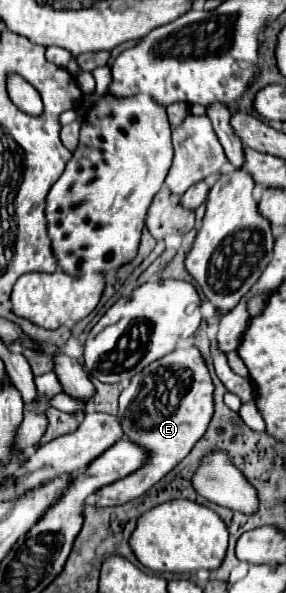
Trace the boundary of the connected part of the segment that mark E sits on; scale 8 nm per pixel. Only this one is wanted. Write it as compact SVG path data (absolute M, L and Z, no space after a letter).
M180 347L136 373L120 395L120 421L128 439L152 449L152 465L144 465L146 469L132 473L132 477L124 481L116 481L116 485L98 489L96 507L118 507L144 495L190 453L196 441L206 433L212 415L214 383L198 347Z

